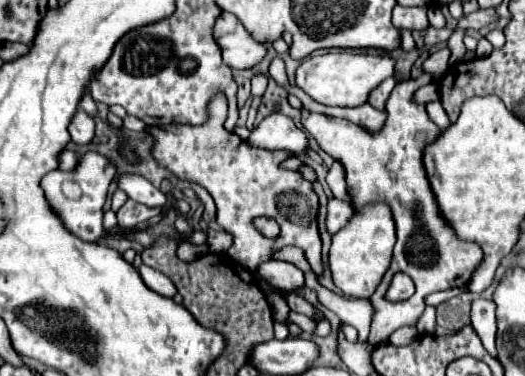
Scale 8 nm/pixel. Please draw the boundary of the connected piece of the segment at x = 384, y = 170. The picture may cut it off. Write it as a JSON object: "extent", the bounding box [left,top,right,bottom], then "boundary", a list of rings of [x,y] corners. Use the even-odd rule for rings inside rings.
{"extent":[303,74,483,344],"boundary":[[[421,74],[417,80],[399,82],[387,100],[385,126],[375,134],[347,120],[303,110],[303,126],[307,128],[307,132],[321,144],[327,154],[343,164],[347,194],[353,202],[353,208],[361,210],[367,204],[383,202],[391,208],[397,226],[397,244],[393,250],[391,266],[383,276],[383,282],[377,286],[375,294],[369,298],[373,306],[369,344],[379,344],[397,328],[417,326],[425,310],[425,296],[449,288],[467,288],[471,274],[483,260],[483,252],[477,244],[457,240],[453,230],[445,224],[431,194],[427,174],[423,170],[423,148],[437,138],[439,128],[429,120],[425,106],[413,102],[413,92],[429,82],[433,82],[429,74]],[[395,272],[405,272],[411,276],[417,288],[417,296],[401,302],[387,302],[383,298]]]}

